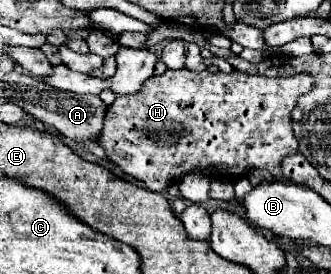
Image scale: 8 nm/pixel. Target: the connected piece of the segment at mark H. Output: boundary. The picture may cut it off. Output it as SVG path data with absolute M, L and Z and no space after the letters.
M167 69L163 75L155 75L145 83L145 89L137 95L117 95L115 103L105 115L105 137L101 147L109 159L119 165L127 175L145 183L147 189L165 193L169 185L177 183L189 171L215 169L227 171L229 179L239 179L249 169L267 169L273 177L281 177L281 159L289 153L297 153L297 141L291 125L291 111L297 97L309 93L313 77L307 73L295 77L259 77L247 73L193 73L189 69Z

